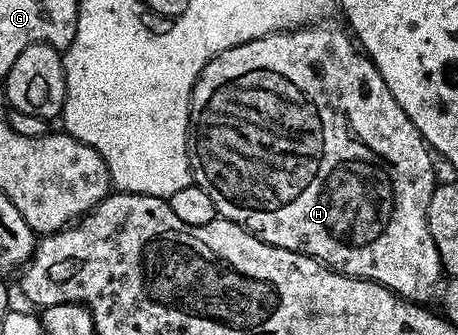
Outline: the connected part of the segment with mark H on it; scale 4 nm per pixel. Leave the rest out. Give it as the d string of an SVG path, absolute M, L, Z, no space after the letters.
M309 24L294 30L279 30L277 34L267 34L238 44L206 63L192 89L192 177L195 185L210 192L210 200L214 200L214 208L219 217L237 222L243 230L249 230L255 238L262 239L266 244L293 250L299 254L309 254L331 270L337 270L339 274L349 274L352 278L365 278L377 282L409 302L431 303L431 298L435 294L437 297L442 286L438 248L434 244L434 236L430 236L428 227L430 196L438 185L436 170L432 167L433 151L418 132L418 128L414 128L410 116L402 112L398 100L394 100L390 88L386 88L386 80L382 80L371 58L358 49L357 43L347 33L344 35L338 27L328 25L332 24Z

